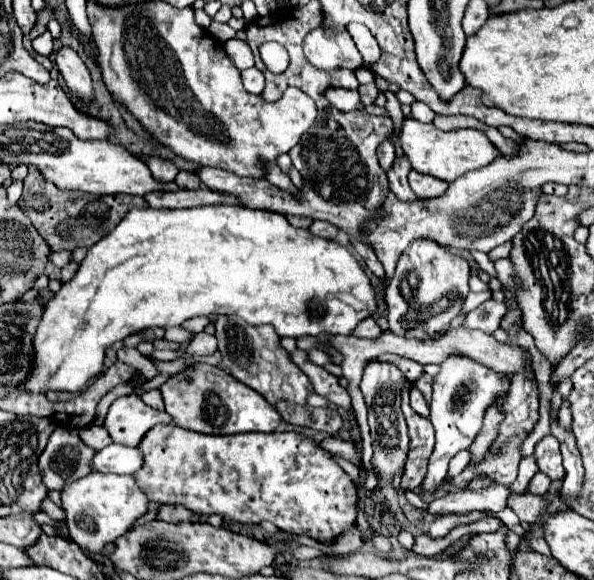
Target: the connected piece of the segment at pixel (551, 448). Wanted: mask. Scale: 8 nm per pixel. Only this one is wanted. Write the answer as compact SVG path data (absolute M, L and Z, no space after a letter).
M546 435L534 449L534 457L540 465L540 471L546 473L552 481L564 479L566 471L562 467L562 455L560 455L560 445L552 435Z

